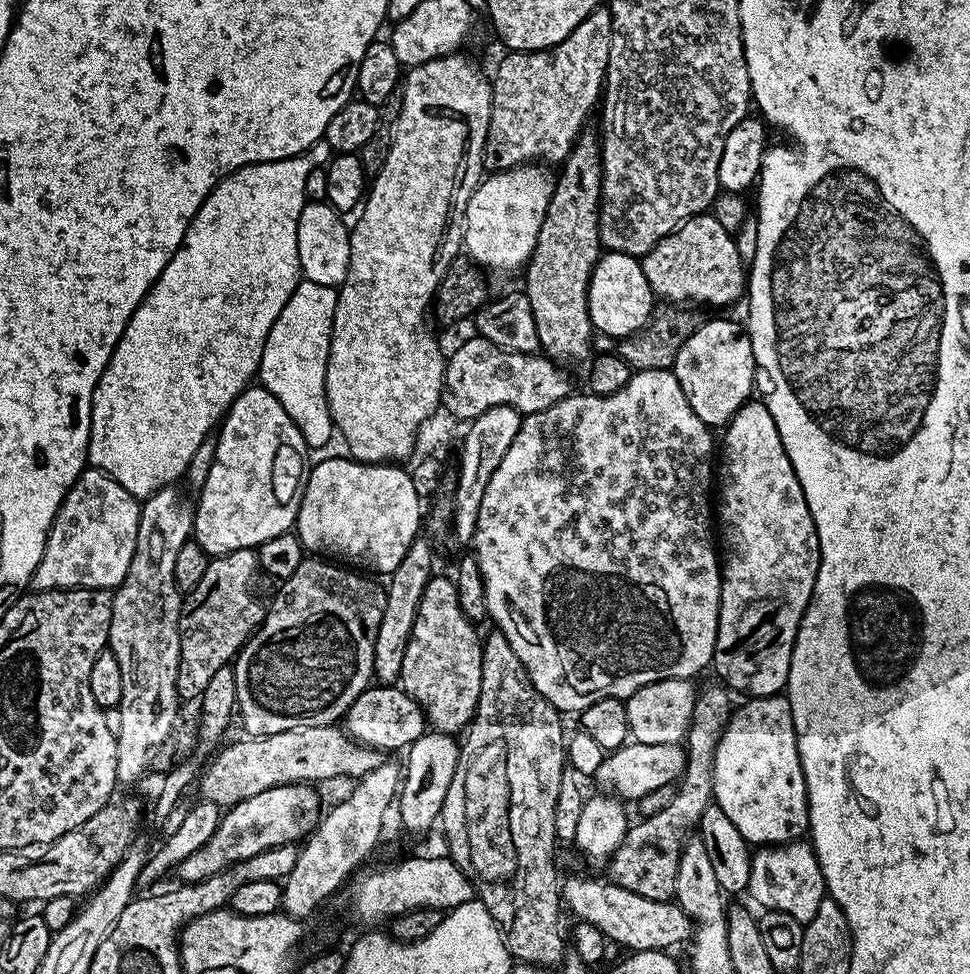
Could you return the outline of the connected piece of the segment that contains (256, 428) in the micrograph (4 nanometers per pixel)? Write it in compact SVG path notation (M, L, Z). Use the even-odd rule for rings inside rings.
M263 386L245 388L232 407L228 409L218 428L217 453L210 466L205 486L198 493L194 504L194 539L206 550L209 557L225 556L228 552L243 548L257 549L262 542L278 538L278 534L289 531L296 523L300 500L304 496L306 464L304 455L310 452L298 426L286 414L282 402Z

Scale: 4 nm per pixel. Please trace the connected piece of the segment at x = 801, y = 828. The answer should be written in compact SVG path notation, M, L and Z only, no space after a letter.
M777 694L774 696L757 696L747 701L735 709L728 718L728 725L724 727L724 733L720 735L720 740L716 743L716 752L712 755L712 795L714 803L722 810L726 810L726 815L730 817L730 822L734 822L734 826L738 826L738 830L748 839L749 845L752 846L775 846L778 844L787 844L796 842L801 839L800 836L809 831L808 827L808 787L804 781L804 771L802 770L802 762L798 754L798 746L796 745L796 727L792 721L792 706L788 702L787 695Z

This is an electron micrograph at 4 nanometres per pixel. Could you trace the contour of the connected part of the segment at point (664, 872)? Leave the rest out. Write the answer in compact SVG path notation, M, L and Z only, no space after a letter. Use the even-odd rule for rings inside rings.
M673 802L668 804L658 814L646 816L629 827L625 840L618 846L607 865L611 883L626 890L640 894L643 898L671 901L676 895L674 878L676 865L674 863L674 848L672 852L672 824L697 823L698 816L684 804Z

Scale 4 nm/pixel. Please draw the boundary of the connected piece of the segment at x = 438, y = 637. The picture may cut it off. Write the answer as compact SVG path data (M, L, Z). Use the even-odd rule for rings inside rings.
M433 575L414 618L414 630L406 646L406 658L402 658L398 684L410 699L420 703L427 723L435 731L463 733L476 715L484 653L482 636L476 633L476 628L477 625L462 614L462 606L458 606L455 579L451 575Z

